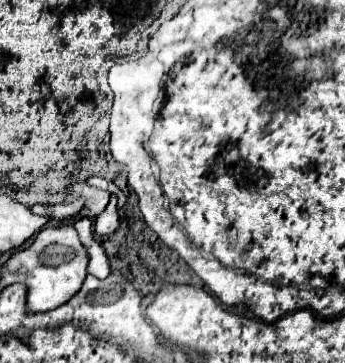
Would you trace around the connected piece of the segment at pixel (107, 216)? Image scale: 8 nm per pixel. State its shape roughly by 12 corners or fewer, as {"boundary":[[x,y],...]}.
{"boundary":[[116,197],[98,215],[94,227],[98,237],[110,235],[118,227]]}

